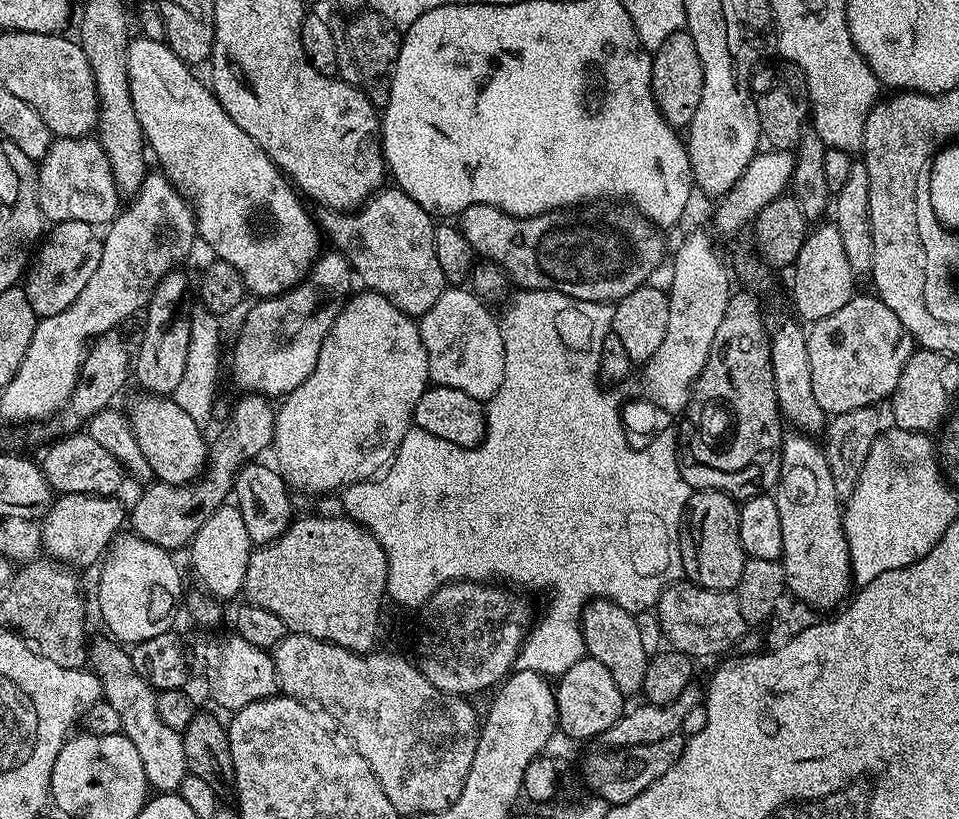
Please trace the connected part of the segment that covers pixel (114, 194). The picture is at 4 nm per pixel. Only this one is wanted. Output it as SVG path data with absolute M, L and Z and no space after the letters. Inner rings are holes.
M62 136L53 139L50 150L38 164L38 195L40 209L48 222L73 220L107 226L122 208L122 193L114 182L110 162L96 138Z

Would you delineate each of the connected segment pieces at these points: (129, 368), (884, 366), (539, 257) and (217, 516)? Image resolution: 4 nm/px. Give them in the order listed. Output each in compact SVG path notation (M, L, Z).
M119 331L105 332L103 336L95 337L94 343L89 347L84 364L80 367L80 379L76 382L76 388L72 396L66 402L66 406L59 412L60 432L71 434L81 431L87 425L94 414L98 414L103 408L109 407L112 400L124 387L134 372L134 356L128 353L128 344L120 337Z
M875 294L852 297L842 310L830 314L830 318L815 321L807 329L808 349L810 350L810 382L813 383L813 395L818 406L822 407L829 417L841 416L850 410L858 410L879 405L879 400L887 401L892 391L898 386L898 378L902 378L902 370L912 357L914 341L912 335L898 322L898 314L886 306Z
M616 202L541 216L511 216L494 206L475 204L459 213L458 227L473 253L498 265L517 289L558 290L586 302L612 304L626 298L649 283L664 260L665 233L635 208Z
M225 506L214 510L206 522L202 522L202 530L193 538L190 551L192 551L192 572L201 589L207 595L227 602L231 596L239 597L244 587L246 566L250 562L254 545L250 535L246 532L246 525L242 514L236 506Z

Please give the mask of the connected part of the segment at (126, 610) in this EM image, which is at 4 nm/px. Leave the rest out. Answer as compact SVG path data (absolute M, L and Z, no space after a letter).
M135 534L124 535L117 535L102 557L102 563L99 565L100 581L96 584L96 600L100 603L100 616L104 619L105 626L113 632L109 633L121 645L131 646L146 642L150 638L158 638L158 634L167 632L173 627L172 619L176 616L176 607L179 604L181 607L186 588L180 585L180 568L172 557L175 555L169 549L154 542L146 542Z

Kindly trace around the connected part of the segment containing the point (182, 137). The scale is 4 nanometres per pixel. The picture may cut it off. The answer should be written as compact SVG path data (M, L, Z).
M143 38L133 39L128 45L128 81L130 82L130 98L134 102L134 114L138 114L138 122L144 131L144 139L147 147L156 151L156 156L160 159L163 175L167 176L179 191L183 192L185 197L194 199L194 211L196 213L196 231L199 239L204 240L210 247L216 251L214 254L216 260L225 260L230 266L234 266L234 270L238 270L238 274L242 274L244 279L244 287L249 293L253 292L253 297L267 298L269 296L281 296L283 292L288 292L291 288L295 288L309 272L312 271L313 264L320 259L322 255L322 247L320 248L320 240L322 241L322 232L318 227L314 216L304 209L305 201L298 195L297 189L293 187L287 176L280 171L278 165L270 159L269 156L258 146L258 142L254 138L250 138L250 134L246 134L246 130L242 130L242 126L238 126L238 122L234 122L234 118L230 118L230 114L226 114L226 110L218 102L215 92L207 83L204 84L195 76L193 69L184 63L182 58L178 58L178 54L174 54L174 50L168 48L165 42L154 42L153 40L145 40Z

